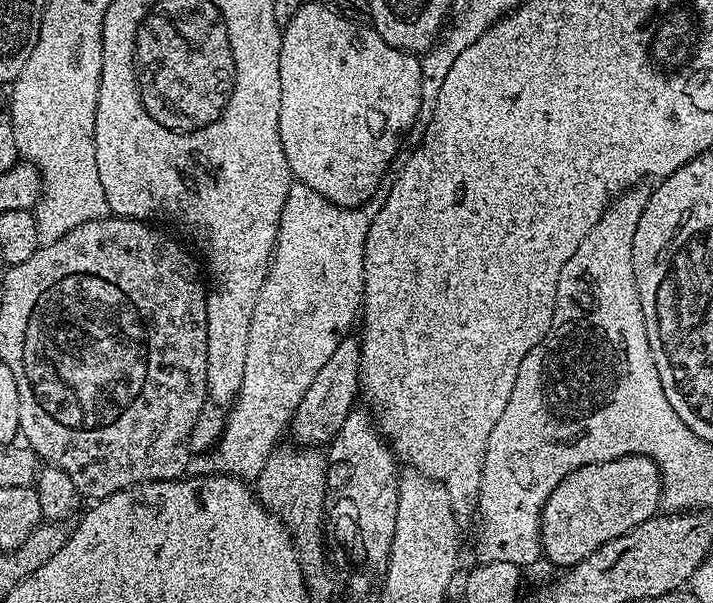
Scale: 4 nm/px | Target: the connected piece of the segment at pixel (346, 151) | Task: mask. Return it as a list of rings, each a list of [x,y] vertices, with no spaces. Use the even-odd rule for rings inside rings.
[[[305,2],[290,18],[288,24],[283,25],[280,37],[280,81],[282,82],[282,102],[280,103],[280,113],[278,114],[278,126],[280,127],[280,137],[282,146],[286,154],[286,162],[290,166],[293,177],[299,183],[310,186],[322,198],[326,198],[332,204],[337,204],[340,208],[359,208],[367,205],[368,199],[376,192],[376,187],[380,184],[380,179],[388,172],[388,167],[392,164],[392,159],[396,156],[396,151],[400,148],[400,135],[411,126],[417,123],[420,115],[420,99],[422,98],[422,70],[420,60],[413,53],[401,52],[400,49],[390,46],[371,27],[365,26],[359,32],[357,25],[346,16],[341,16],[335,7],[324,4],[312,4]]]

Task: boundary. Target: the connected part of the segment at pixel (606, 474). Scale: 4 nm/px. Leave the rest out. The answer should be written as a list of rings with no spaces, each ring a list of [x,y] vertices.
[[[623,456],[604,464],[587,464],[564,476],[540,511],[540,546],[546,560],[548,556],[550,563],[563,566],[582,562],[606,542],[657,515],[662,492],[659,487],[648,488],[648,468],[650,472],[645,456]]]

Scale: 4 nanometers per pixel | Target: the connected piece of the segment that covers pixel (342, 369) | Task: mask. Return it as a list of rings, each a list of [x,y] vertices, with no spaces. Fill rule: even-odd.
[[[349,334],[342,342],[338,342],[338,350],[330,354],[330,359],[322,365],[322,370],[318,370],[314,382],[310,382],[306,394],[302,394],[302,402],[298,402],[298,410],[292,416],[291,439],[301,448],[313,450],[331,444],[338,430],[342,430],[346,414],[350,414],[357,403],[359,392],[360,341],[355,335]]]

